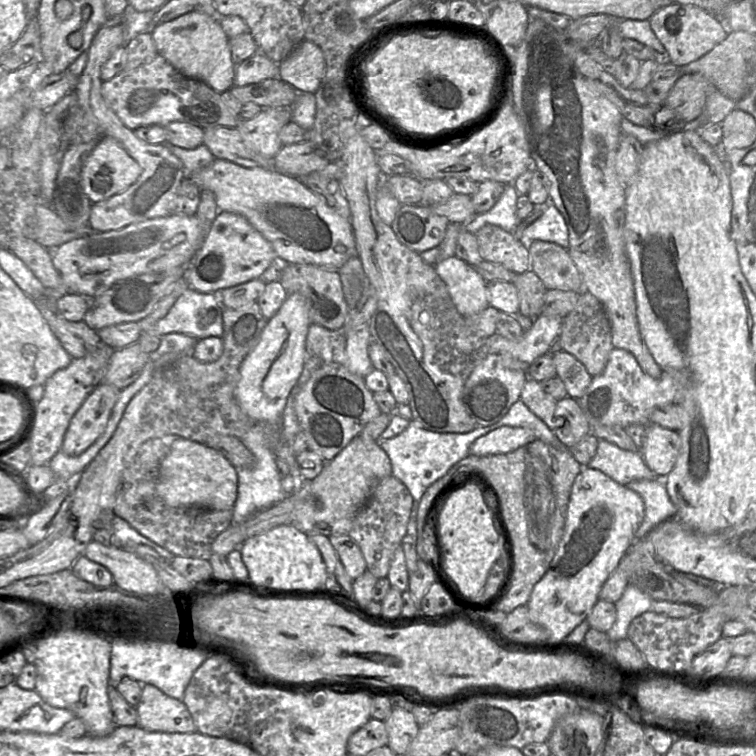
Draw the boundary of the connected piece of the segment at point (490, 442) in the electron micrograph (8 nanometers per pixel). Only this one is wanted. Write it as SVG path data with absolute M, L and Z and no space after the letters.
M503 426L477 439L471 445L469 455L507 454L535 440L536 435L529 428Z

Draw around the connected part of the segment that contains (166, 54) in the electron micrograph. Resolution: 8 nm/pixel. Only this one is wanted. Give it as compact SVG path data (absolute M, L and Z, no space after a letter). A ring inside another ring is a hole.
M194 10L158 25L150 34L160 55L184 76L203 81L220 94L235 86L235 65L229 38L223 31L219 17Z

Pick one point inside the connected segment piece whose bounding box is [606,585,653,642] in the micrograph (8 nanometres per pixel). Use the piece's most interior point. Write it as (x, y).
(633, 603)

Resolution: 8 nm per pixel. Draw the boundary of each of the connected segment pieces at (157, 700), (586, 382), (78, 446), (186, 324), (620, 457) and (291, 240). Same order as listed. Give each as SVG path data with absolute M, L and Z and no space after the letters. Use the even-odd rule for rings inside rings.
M142 684L142 695L135 707L138 714L137 726L149 732L191 733L197 731L194 720L181 700L167 696L151 684Z
M560 351L552 355L556 377L560 378L569 397L580 399L589 387L592 376L573 355Z
M106 383L94 388L70 420L61 446L63 453L78 456L97 440L105 430L120 391Z
M188 287L166 316L156 322L153 331L159 337L168 333L182 333L194 337L197 341L210 336L221 338L223 320L218 294L201 293ZM210 310L216 310L217 316L211 324L202 326L200 320Z
M599 440L596 454L583 468L599 470L624 486L632 481L657 478L646 465L640 451L623 450L606 440Z
M215 159L208 166L191 173L190 177L201 190L214 193L219 212L243 216L272 245L276 256L289 264L311 264L340 270L350 258L357 255L351 220L341 216L324 199L309 190L299 178L275 168L246 168L223 159Z

